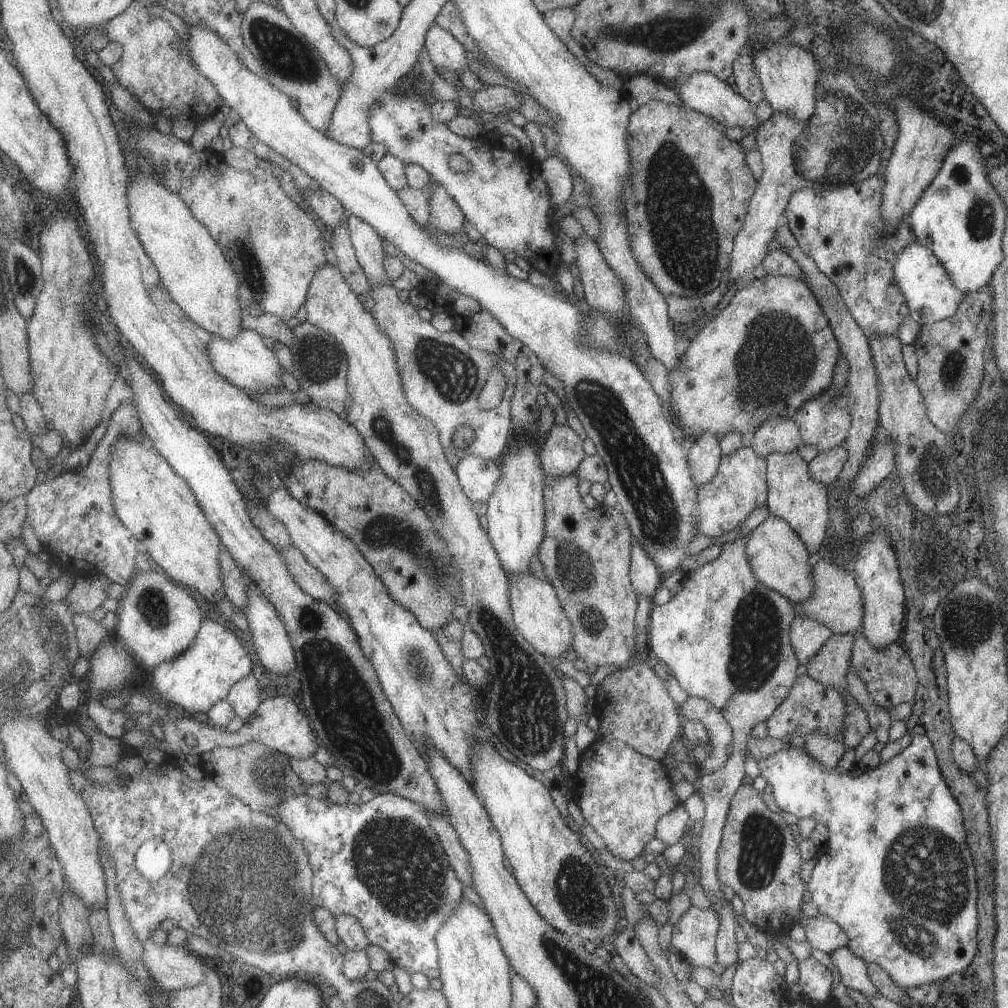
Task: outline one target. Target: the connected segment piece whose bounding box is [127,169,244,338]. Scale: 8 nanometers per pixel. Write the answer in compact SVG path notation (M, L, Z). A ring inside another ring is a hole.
M141 169L130 178L127 198L133 231L155 264L172 302L191 322L210 334L235 338L242 330L241 314L244 312L237 302L237 278L205 226L193 218L181 198L166 190L161 180L153 179Z

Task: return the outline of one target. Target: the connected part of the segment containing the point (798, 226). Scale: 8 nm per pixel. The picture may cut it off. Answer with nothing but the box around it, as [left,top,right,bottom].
[783,172,915,338]

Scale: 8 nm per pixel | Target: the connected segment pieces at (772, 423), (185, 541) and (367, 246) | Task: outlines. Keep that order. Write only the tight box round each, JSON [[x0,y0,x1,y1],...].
[[752,417,801,457],[108,436,224,604],[345,214,390,288]]

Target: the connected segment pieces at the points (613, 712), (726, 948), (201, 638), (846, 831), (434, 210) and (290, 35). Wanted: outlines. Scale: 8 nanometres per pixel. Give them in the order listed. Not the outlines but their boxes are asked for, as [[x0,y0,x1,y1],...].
[[593,663,683,761],[647,538,801,967],[151,619,251,714],[757,735,978,990],[427,184,466,235],[240,1,342,133]]

